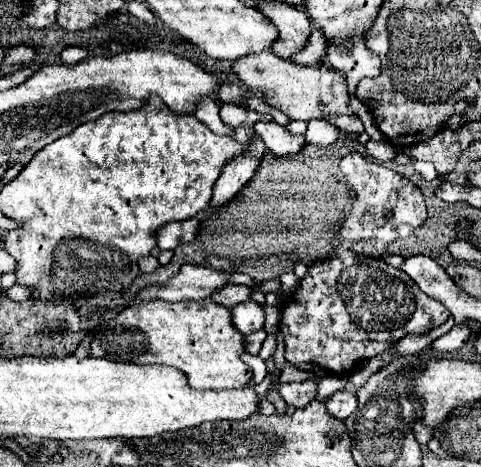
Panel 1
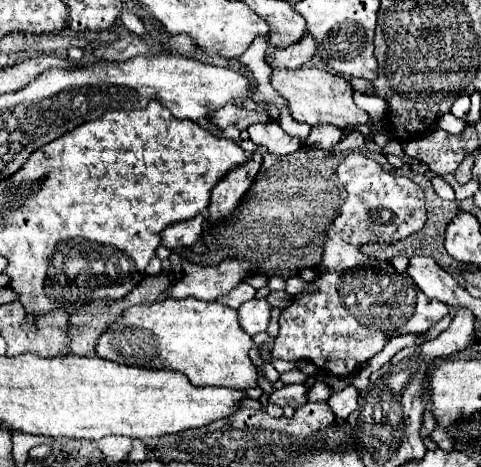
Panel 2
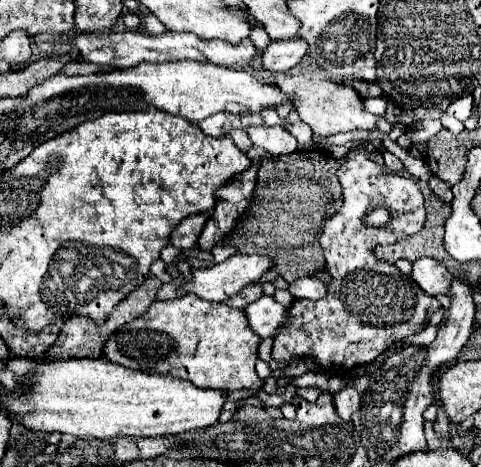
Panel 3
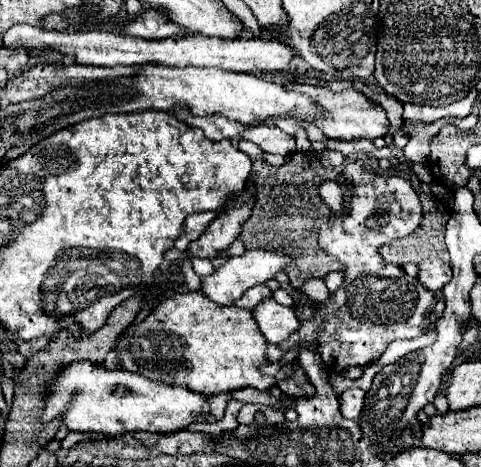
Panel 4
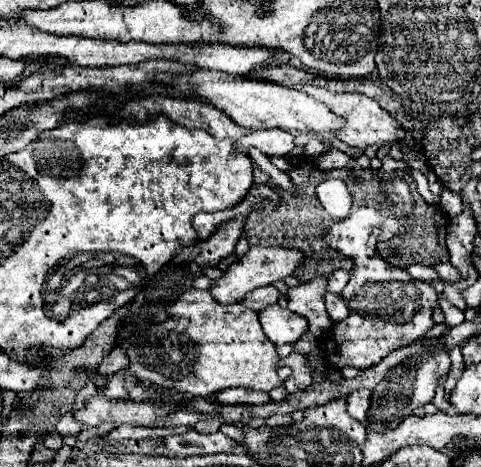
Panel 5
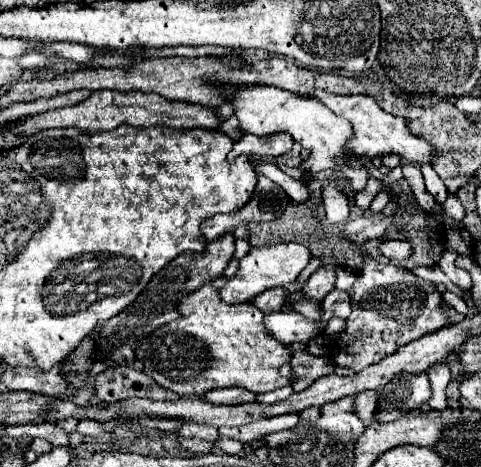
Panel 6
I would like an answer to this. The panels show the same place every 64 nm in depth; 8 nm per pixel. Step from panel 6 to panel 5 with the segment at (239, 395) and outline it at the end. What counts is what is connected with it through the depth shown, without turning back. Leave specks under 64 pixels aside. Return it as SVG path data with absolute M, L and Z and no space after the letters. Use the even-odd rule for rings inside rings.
M230 388L230 390L218 392L216 396L222 404L232 404L232 406L236 406L236 404L266 404L268 402L268 394L256 392L250 388Z

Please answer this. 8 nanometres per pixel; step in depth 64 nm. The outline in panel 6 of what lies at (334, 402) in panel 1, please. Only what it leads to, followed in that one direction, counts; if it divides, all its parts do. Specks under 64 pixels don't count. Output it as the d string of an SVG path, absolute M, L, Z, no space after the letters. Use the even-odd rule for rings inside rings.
M364 390L356 394L354 398L354 412L362 422L370 422L376 412L376 402L378 402L378 392L374 390Z

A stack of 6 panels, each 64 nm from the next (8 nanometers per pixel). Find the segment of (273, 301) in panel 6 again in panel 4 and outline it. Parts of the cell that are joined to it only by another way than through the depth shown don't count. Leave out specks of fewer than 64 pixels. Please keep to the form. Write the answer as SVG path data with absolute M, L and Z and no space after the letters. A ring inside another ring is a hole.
M260 284L260 286L248 288L248 290L242 294L242 298L234 300L234 304L236 304L236 306L242 306L242 308L246 308L246 310L250 310L250 308L254 308L258 302L262 302L262 300L268 298L268 296L272 296L272 292L270 292L264 284Z

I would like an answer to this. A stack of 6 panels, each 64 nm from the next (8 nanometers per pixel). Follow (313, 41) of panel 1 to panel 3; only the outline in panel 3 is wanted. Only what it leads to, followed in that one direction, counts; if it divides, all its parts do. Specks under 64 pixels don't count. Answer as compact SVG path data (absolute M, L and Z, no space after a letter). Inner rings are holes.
M302 38L286 40L286 42L270 42L262 54L264 70L278 74L294 68L308 54L308 42Z

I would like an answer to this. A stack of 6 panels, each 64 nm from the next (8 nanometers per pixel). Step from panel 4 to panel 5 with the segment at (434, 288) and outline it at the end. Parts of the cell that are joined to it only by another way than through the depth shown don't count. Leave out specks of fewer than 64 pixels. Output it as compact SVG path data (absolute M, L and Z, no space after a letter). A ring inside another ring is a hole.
M438 262L438 264L434 264L432 268L436 270L438 278L444 280L444 282L458 282L458 280L460 280L458 270L456 270L450 262Z

